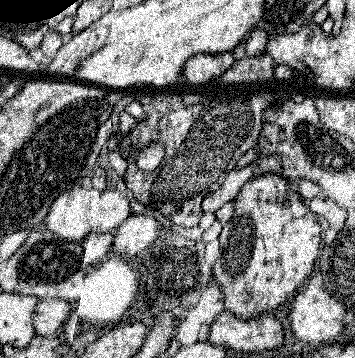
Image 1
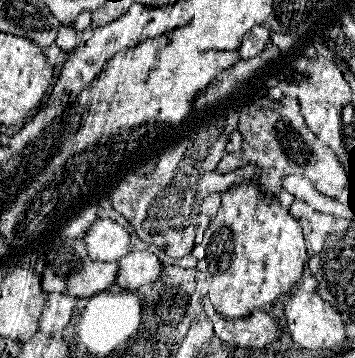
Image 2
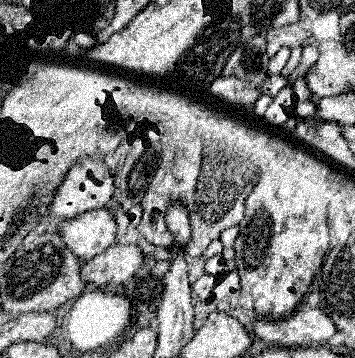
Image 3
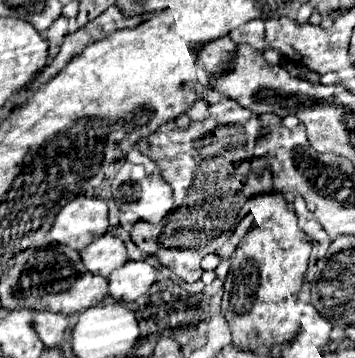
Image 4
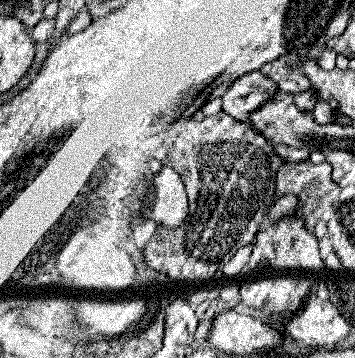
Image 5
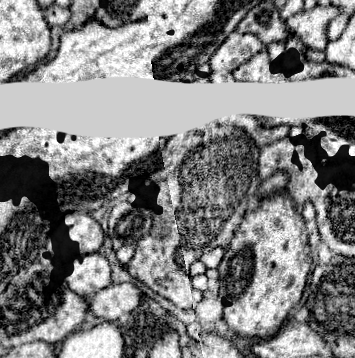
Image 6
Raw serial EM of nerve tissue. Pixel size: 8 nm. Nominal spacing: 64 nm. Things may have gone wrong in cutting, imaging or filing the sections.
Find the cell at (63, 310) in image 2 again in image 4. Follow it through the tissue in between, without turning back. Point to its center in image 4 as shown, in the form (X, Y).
(52, 328)

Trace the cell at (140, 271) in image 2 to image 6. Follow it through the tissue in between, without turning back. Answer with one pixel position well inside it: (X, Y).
(120, 298)

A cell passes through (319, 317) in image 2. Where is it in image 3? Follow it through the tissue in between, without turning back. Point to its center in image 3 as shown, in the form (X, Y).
(310, 325)

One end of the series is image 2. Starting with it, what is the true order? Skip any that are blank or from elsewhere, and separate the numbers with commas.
2, 1, 4, 5, 6, 3

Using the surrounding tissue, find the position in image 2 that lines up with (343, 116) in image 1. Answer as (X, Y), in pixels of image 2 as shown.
(324, 116)

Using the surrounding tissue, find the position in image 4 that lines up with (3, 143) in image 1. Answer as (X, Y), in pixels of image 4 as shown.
(10, 153)

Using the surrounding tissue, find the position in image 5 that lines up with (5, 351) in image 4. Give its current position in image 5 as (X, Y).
(8, 341)

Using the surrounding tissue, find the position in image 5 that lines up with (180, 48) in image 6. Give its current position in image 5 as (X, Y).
(200, 82)

